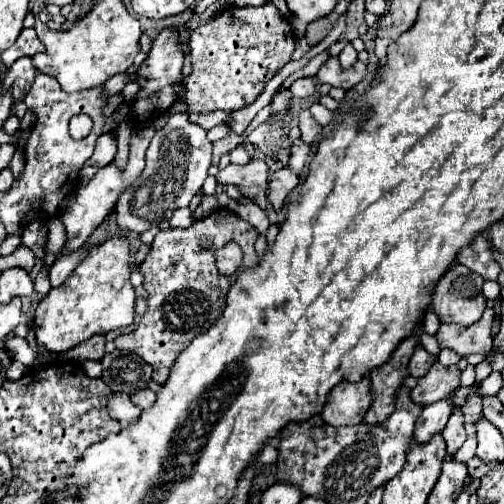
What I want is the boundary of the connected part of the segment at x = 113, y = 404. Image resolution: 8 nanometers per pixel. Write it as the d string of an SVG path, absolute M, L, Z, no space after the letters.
M115 393L111 399L109 399L109 415L113 419L117 419L119 423L125 423L125 425L133 425L137 421L137 417L141 415L141 409L137 409L131 401L129 395L125 393Z

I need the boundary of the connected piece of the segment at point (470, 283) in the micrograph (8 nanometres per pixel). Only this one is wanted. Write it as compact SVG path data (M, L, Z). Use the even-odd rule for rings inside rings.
M455 263L439 279L433 293L433 309L441 323L473 325L485 311L485 297L481 293L483 277Z

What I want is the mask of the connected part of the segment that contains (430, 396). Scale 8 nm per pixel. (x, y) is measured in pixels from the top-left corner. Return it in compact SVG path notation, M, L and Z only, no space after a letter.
M435 361L429 373L417 379L417 385L411 391L413 401L429 405L439 399L449 399L451 391L459 387L459 373L459 367L445 367L439 361Z

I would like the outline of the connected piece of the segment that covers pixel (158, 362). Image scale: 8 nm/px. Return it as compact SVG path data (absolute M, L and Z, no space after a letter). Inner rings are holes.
M217 209L209 217L195 221L193 225L185 229L165 229L159 231L151 243L151 251L145 257L145 261L139 265L139 271L143 273L145 281L143 287L147 291L147 303L149 309L139 321L137 329L125 335L115 337L115 347L133 351L139 357L143 357L153 367L153 381L161 383L169 377L179 353L201 333L205 333L215 321L221 317L225 309L225 297L229 287L237 281L239 273L245 273L255 267L257 253L253 249L259 233L257 229L241 219L239 215ZM207 237L213 241L209 249L201 247L201 239ZM229 241L235 241L243 251L243 265L239 273L227 277L221 275L215 267L215 253L227 245Z

